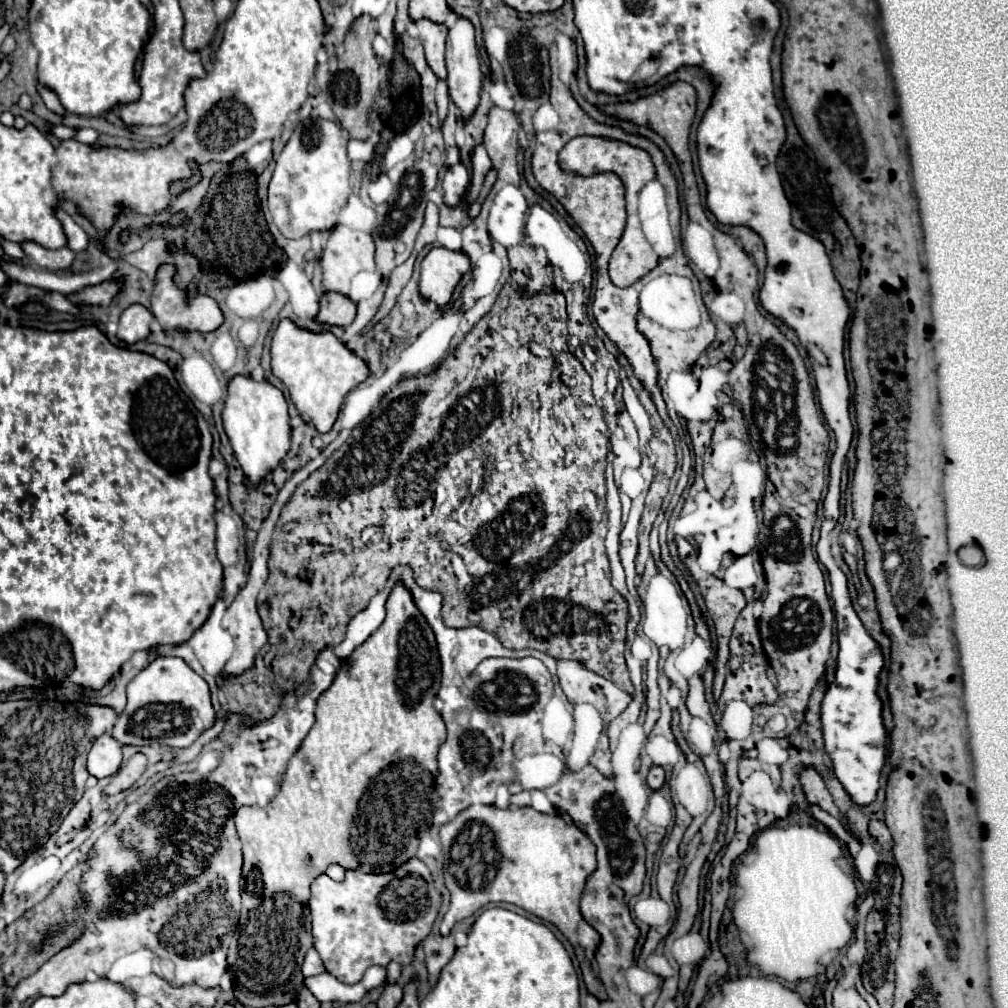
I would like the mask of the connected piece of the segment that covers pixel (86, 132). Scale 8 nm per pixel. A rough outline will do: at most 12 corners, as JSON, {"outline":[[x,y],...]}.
{"outline":[[78,127],[76,141],[94,143],[98,133],[88,127]]}

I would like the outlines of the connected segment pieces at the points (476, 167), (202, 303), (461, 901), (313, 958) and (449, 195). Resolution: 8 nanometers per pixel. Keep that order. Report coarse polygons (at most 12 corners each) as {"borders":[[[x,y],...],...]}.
{"borders":[[[484,145],[472,155],[472,185],[468,203],[478,197],[492,163]],[[196,294],[184,330],[212,332],[224,321],[217,303]],[[472,805],[440,827],[458,921],[512,903],[556,925],[606,991],[580,913],[596,847],[532,807]],[[312,947],[304,959],[306,975],[320,975],[326,967]],[[462,163],[448,167],[442,181],[444,203],[456,207],[470,185]]]}

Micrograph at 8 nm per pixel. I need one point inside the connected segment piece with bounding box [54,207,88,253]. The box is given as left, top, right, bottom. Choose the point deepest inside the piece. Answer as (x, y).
(77, 239)

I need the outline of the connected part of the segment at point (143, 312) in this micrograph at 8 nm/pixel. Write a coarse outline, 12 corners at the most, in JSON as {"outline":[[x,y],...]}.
{"outline":[[130,305],[118,321],[118,339],[144,341],[152,313]]}

